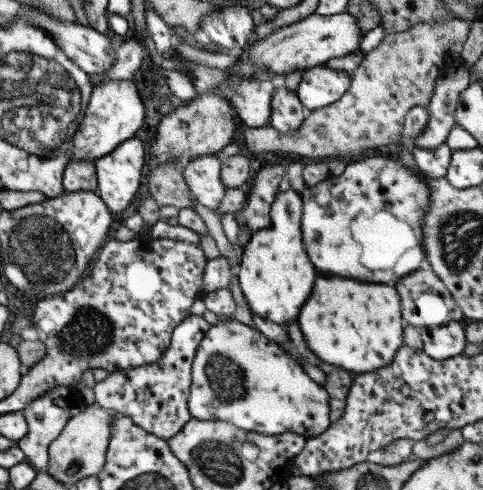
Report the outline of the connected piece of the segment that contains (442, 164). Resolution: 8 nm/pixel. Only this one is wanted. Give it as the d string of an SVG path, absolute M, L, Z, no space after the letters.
M446 144L435 149L411 148L417 168L428 178L444 178L451 163L452 150Z

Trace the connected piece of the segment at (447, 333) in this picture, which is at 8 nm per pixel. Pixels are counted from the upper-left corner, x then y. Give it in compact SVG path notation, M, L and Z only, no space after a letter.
M452 321L437 327L423 327L420 332L423 352L443 361L460 355L467 344L465 322Z

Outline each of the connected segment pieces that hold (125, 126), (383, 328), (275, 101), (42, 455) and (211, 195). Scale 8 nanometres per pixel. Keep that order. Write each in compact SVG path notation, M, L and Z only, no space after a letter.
M106 79L92 89L84 118L81 119L73 138L71 160L96 161L110 154L122 142L139 134L145 122L145 114L138 87L135 79Z
M330 276L322 278L322 300L332 300L332 302L320 302L320 278L317 277L314 292L296 320L302 328L302 334L306 336L308 350L312 354L321 361L342 367L352 374L372 372L392 362L396 352L403 346L404 335L401 298L393 284L358 282L350 278Z
M277 82L271 97L272 112L269 123L282 134L295 133L307 117L307 110L297 93L291 91L283 82Z
M60 385L44 393L42 397L35 398L21 410L28 425L28 432L16 444L23 450L28 463L35 469L44 470L47 467L51 442L59 437L66 423L73 416L87 408L87 405L80 401L79 397L78 391L73 387Z
M204 155L192 159L183 175L195 200L216 213L227 189L221 181L221 163L216 156Z

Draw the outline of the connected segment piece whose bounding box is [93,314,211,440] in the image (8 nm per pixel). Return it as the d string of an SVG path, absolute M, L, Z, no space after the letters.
M191 314L174 329L171 344L160 358L142 366L120 369L97 382L93 386L95 402L106 410L131 418L136 426L150 434L166 440L172 438L192 418L187 405L191 368L200 341L210 327L203 315Z

